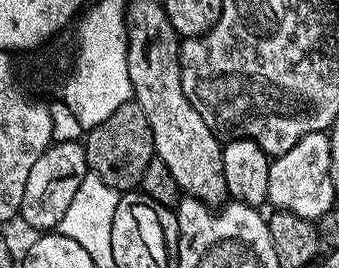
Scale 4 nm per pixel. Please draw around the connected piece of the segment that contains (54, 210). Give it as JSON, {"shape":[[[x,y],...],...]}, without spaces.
{"shape":[[[55,140],[50,148],[44,151],[44,155],[36,159],[32,171],[28,174],[28,183],[24,186],[20,221],[30,229],[38,229],[37,231],[57,230],[87,172],[85,144],[81,140]]]}

